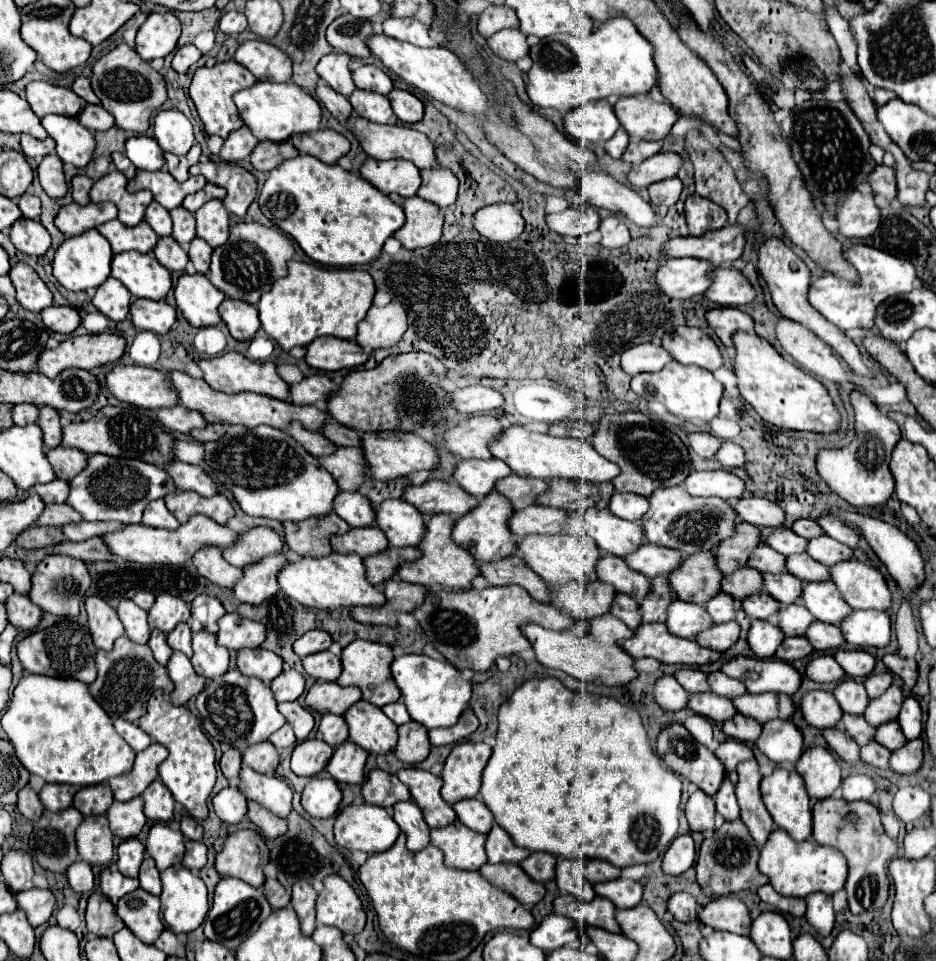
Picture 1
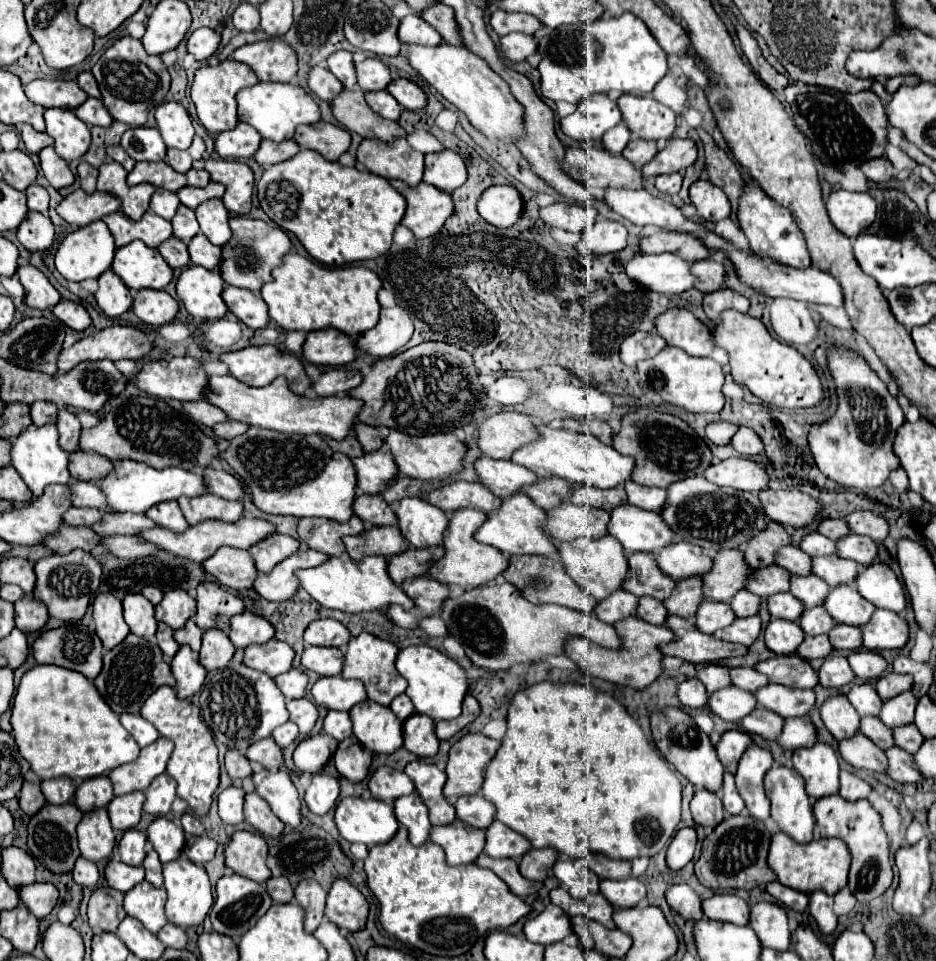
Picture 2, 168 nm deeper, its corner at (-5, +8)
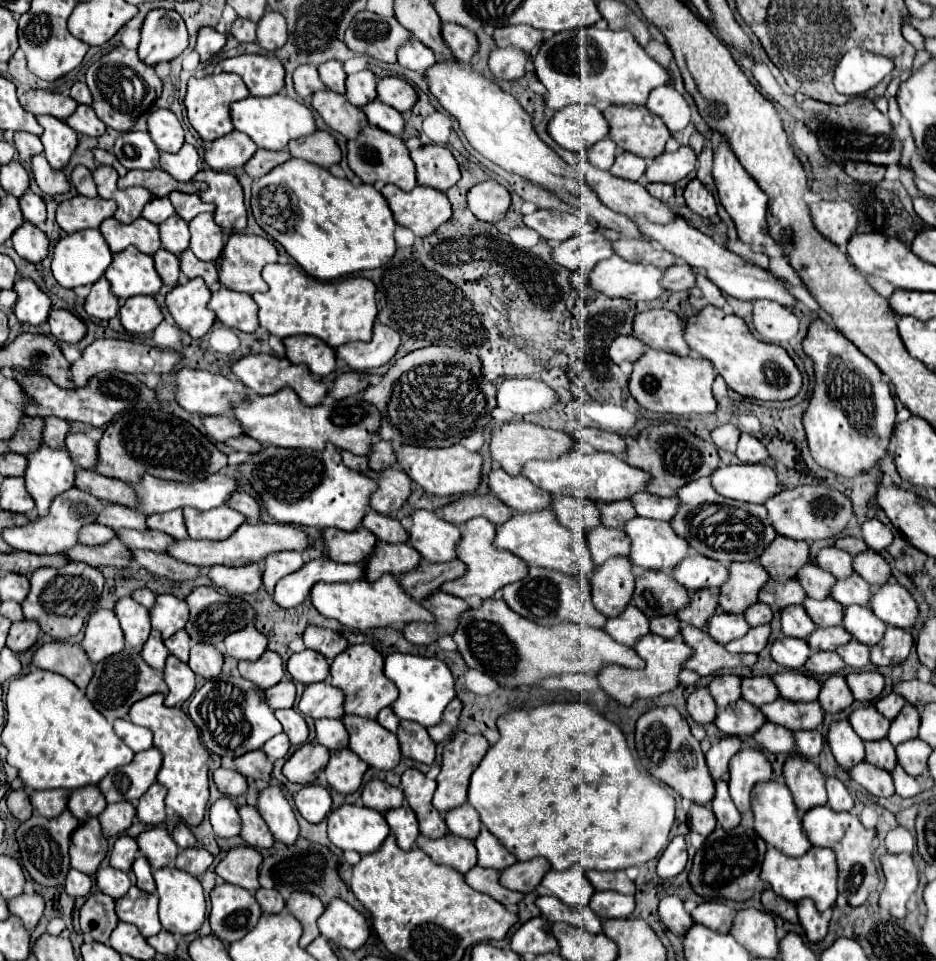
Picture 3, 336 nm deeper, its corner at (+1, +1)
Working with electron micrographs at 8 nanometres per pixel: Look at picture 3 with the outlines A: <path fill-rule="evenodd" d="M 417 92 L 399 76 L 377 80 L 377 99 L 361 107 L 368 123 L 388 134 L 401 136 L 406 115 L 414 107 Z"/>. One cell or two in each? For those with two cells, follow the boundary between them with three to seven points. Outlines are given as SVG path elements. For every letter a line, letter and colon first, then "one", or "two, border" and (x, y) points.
A: two, border (377, 99), (393, 106), (405, 115)

